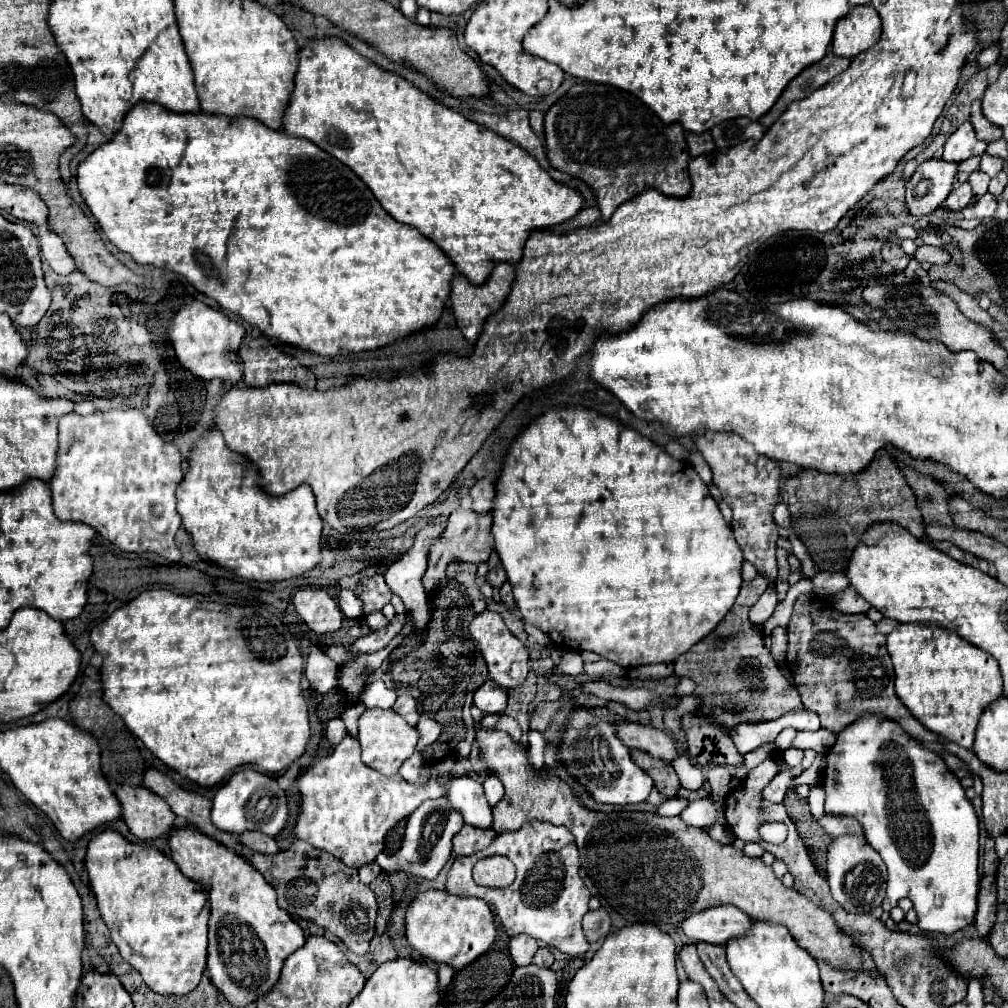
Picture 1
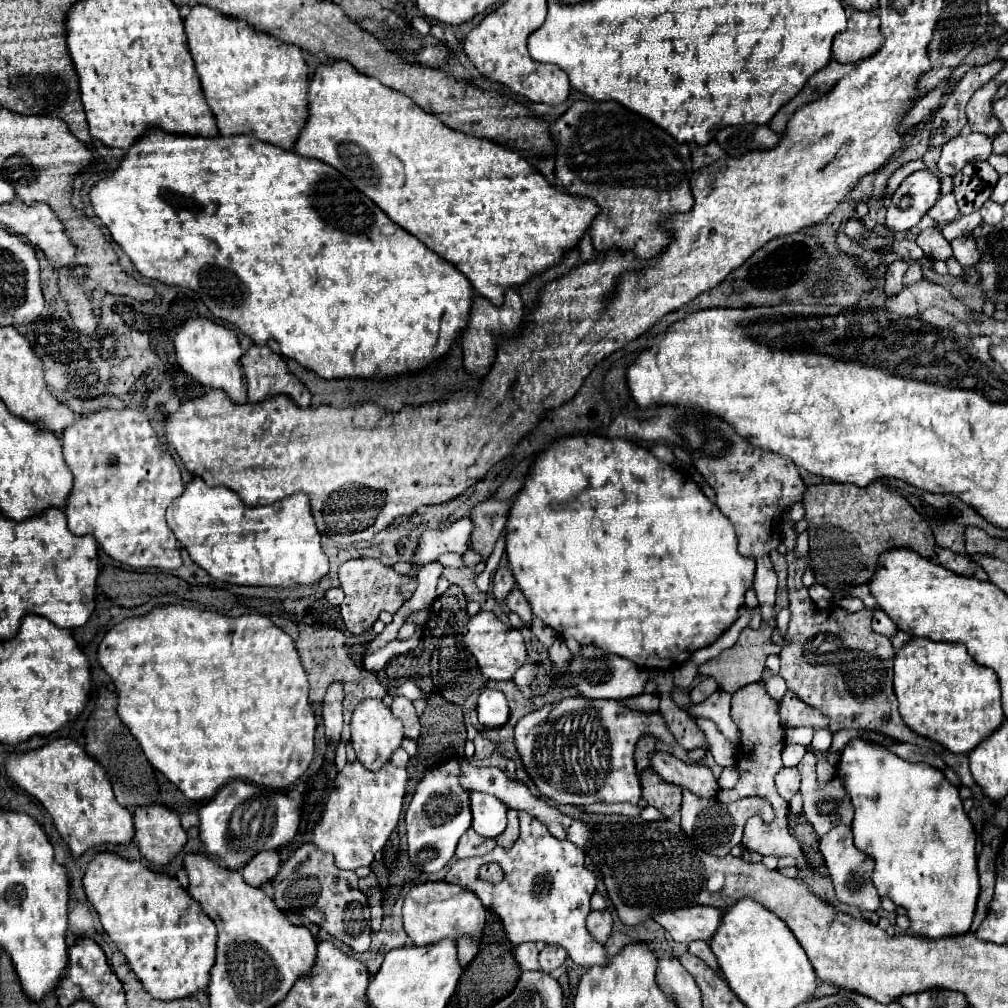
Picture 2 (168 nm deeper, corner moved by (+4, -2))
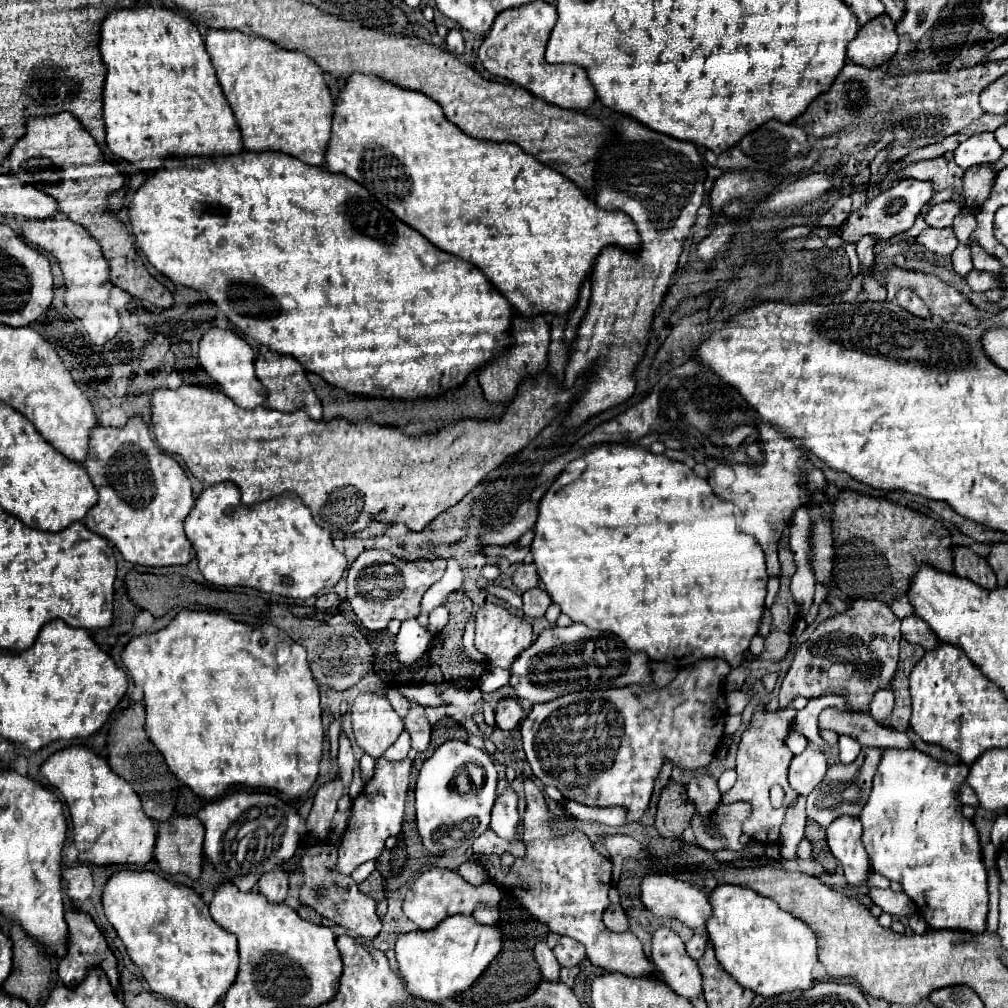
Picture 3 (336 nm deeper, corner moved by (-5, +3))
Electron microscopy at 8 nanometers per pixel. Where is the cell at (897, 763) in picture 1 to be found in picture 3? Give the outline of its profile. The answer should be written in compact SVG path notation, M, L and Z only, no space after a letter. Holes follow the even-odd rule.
M915 748L885 750L877 774L869 802L859 816L873 872L897 880L929 928L985 932L987 870L979 852L979 834L961 814L957 800L957 788L965 782L969 766L935 762Z

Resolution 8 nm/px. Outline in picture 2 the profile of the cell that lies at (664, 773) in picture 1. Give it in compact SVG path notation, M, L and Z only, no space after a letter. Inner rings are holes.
M644 769L640 775L642 797L648 805L662 811L666 817L674 815L682 803L682 787L664 781L656 771Z

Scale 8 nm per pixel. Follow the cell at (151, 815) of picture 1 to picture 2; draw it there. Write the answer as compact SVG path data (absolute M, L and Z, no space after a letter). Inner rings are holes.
M164 805L136 807L134 829L140 853L154 865L166 865L186 843L180 815Z

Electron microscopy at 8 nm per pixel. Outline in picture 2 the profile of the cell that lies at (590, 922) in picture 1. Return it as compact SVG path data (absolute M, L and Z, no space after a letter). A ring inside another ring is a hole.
M606 909L604 911L592 911L586 919L586 927L598 943L606 943L606 939L610 937L610 931L612 931L610 911L606 911Z

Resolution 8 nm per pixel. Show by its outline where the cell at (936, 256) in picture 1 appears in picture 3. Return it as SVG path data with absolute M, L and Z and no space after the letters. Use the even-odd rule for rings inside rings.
M971 270L971 274L967 276L967 284L975 292L987 292L991 288L999 288L1001 286L1001 278L995 276L995 274L989 274L989 272Z

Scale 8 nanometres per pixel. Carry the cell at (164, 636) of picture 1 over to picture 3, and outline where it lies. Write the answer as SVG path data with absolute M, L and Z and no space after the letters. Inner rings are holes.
M181 610L177 618L163 630L155 634L143 634L131 638L131 642L125 646L121 660L125 668L129 670L133 682L143 688L145 692L145 712L147 712L147 728L149 728L149 740L153 740L155 748L163 754L169 770L187 784L199 798L205 800L217 800L225 796L233 788L269 788L277 790L281 794L287 794L289 800L301 800L307 796L311 786L315 784L319 776L319 762L323 756L323 726L321 726L321 706L319 706L319 686L313 680L307 664L307 654L301 644L293 642L283 630L265 624L261 628L253 628L249 624L241 624L231 620L225 614L217 612L195 612L195 610ZM278 648L285 648L290 652L287 662L279 662L275 657Z

